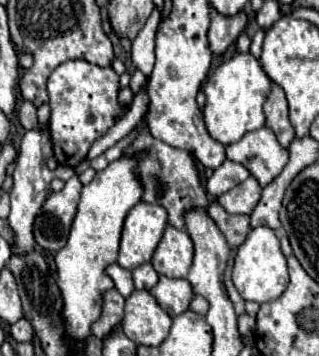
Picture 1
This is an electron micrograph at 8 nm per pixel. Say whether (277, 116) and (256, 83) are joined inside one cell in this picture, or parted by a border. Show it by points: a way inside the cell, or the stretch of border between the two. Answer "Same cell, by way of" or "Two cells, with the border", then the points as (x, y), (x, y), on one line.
Two cells, with the border (265, 126), (267, 121), (263, 110), (263, 106), (264, 103), (267, 101), (267, 98), (270, 96), (272, 90), (272, 83)

